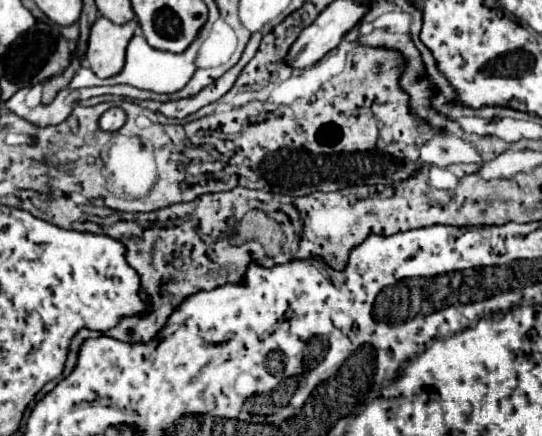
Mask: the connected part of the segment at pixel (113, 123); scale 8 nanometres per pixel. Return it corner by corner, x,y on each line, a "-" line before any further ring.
111,107
107,113
101,115
99,127
103,131
119,131
125,125
125,119
127,119
127,115
121,107

